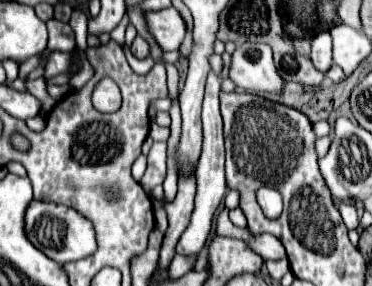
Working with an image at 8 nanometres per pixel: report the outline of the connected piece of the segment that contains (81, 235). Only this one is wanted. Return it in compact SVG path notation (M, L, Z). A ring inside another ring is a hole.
M33 200L27 206L27 210L25 210L25 236L29 238L29 242L35 248L39 248L45 256L49 256L51 260L55 260L59 264L87 258L89 254L93 254L93 250L97 250L93 226L89 226L89 220L81 218L81 214L77 214L77 210L67 208L63 204L55 204L55 202Z

